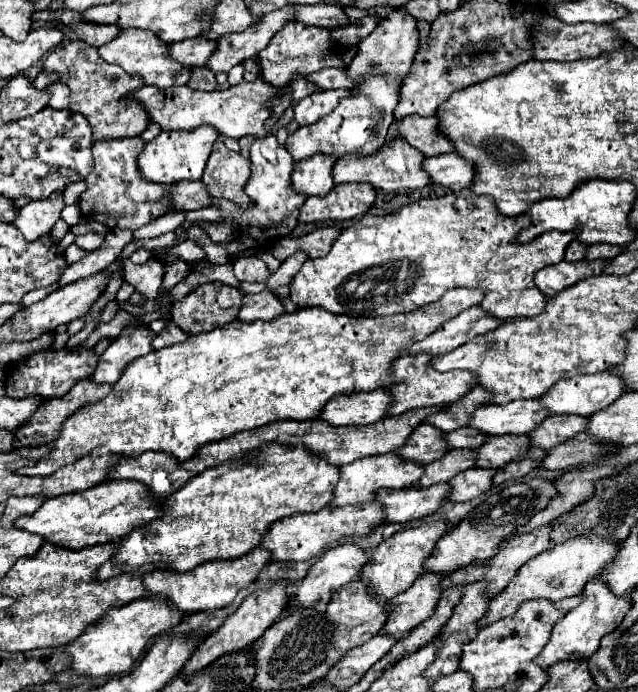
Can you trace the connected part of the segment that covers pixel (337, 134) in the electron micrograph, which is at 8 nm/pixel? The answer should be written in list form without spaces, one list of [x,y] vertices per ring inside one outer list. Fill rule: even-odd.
[[[395,10],[383,18],[383,24],[379,24],[365,40],[359,42],[357,56],[347,66],[347,76],[351,80],[361,78],[361,82],[357,82],[357,86],[351,90],[353,96],[341,98],[333,112],[311,126],[297,128],[287,138],[285,148],[293,156],[293,162],[307,160],[313,154],[329,154],[335,158],[343,158],[347,154],[375,154],[385,144],[387,130],[393,124],[393,108],[399,100],[399,88],[403,78],[409,74],[417,46],[419,36],[413,16],[403,10]]]

